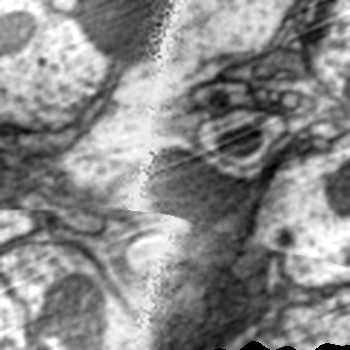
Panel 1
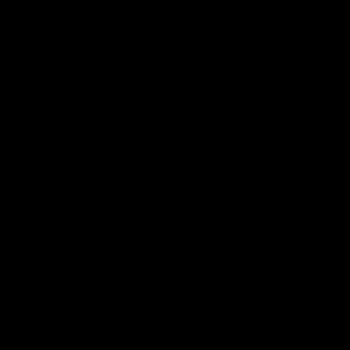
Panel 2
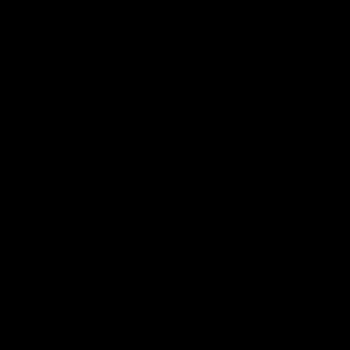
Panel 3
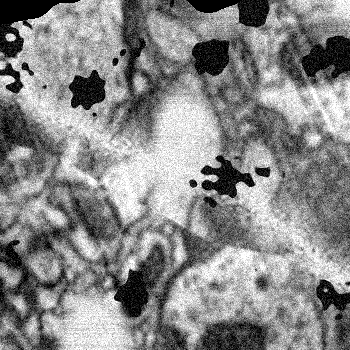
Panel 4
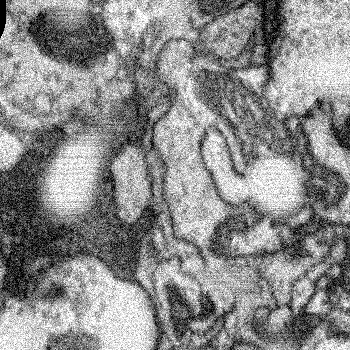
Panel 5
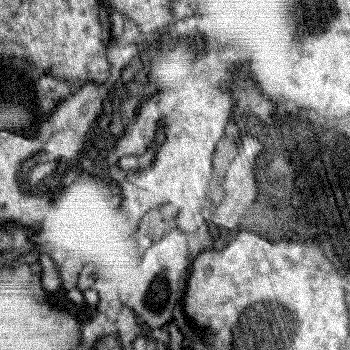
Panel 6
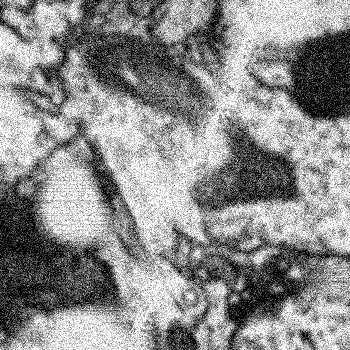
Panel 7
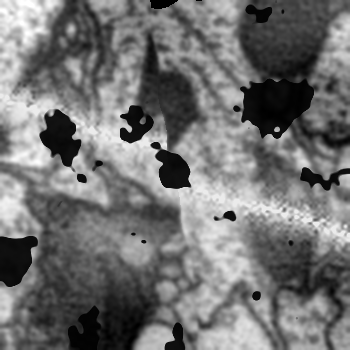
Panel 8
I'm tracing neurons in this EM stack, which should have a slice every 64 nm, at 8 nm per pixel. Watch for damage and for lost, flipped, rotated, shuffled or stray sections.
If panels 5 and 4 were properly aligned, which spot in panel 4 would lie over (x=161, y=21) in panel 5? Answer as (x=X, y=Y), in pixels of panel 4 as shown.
(x=237, y=30)

